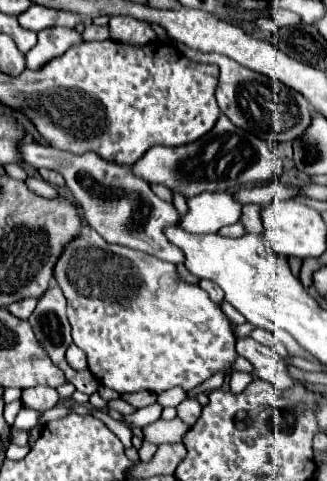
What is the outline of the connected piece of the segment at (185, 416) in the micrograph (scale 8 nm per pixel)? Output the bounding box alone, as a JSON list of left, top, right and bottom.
[176,400,202,426]

